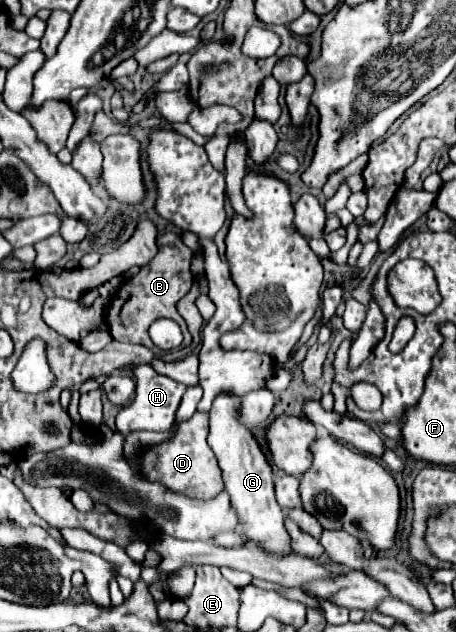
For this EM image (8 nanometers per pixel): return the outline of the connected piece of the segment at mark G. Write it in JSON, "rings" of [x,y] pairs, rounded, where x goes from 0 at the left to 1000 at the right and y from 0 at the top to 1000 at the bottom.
{"rings":[[[480,623],[467,652],[458,652],[458,690],[454,703],[471,715],[480,728],[480,741],[489,744],[493,775],[511,791],[511,804],[529,816],[529,835],[542,848],[550,848],[568,867],[586,867],[586,873],[638,873],[634,867],[634,845],[625,839],[625,813],[621,804],[603,791],[603,766],[599,766],[599,744],[586,731],[586,722],[559,693],[559,687],[533,674],[524,665],[524,642],[529,633],[511,623]]]}

